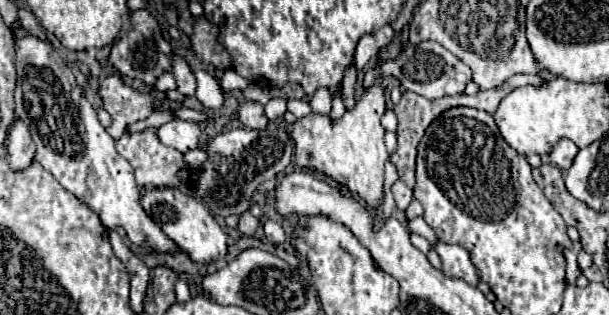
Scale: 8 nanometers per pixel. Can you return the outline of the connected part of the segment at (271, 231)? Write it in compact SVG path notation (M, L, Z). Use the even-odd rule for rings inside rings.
M265 220L263 222L263 228L265 228L265 238L271 242L271 244L283 244L285 242L285 232L283 232L283 226L275 220Z

